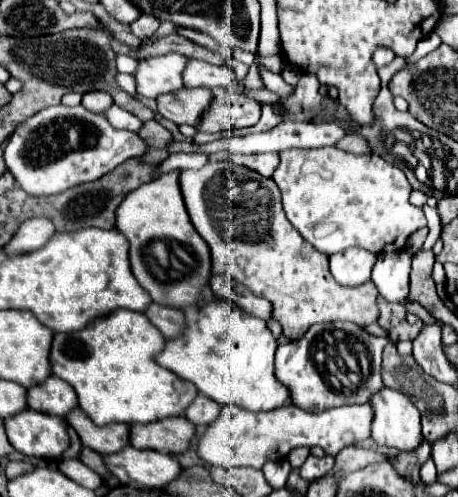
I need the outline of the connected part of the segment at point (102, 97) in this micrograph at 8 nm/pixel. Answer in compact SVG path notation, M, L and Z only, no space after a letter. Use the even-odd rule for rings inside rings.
M88 91L82 95L82 105L94 113L104 113L106 107L110 107L114 101L106 91Z

